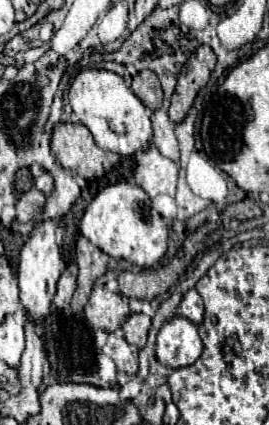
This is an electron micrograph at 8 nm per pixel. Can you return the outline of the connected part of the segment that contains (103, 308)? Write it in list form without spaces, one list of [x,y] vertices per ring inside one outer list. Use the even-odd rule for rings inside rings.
[[[95,285],[89,301],[83,309],[85,319],[93,329],[103,331],[115,331],[123,325],[123,319],[129,315],[129,305],[123,301],[119,293],[109,291],[105,285]]]

